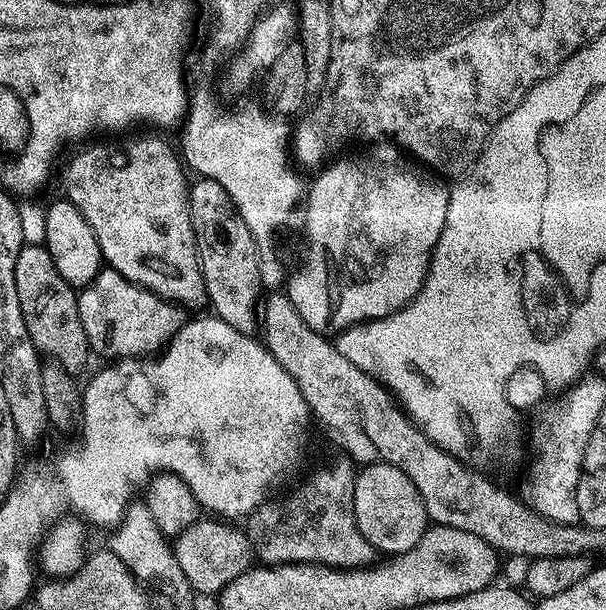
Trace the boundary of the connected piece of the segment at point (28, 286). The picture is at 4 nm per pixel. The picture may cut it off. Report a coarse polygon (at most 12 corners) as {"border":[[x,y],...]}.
{"border":[[45,246],[16,257],[34,348],[81,372],[92,352],[78,291]]}

